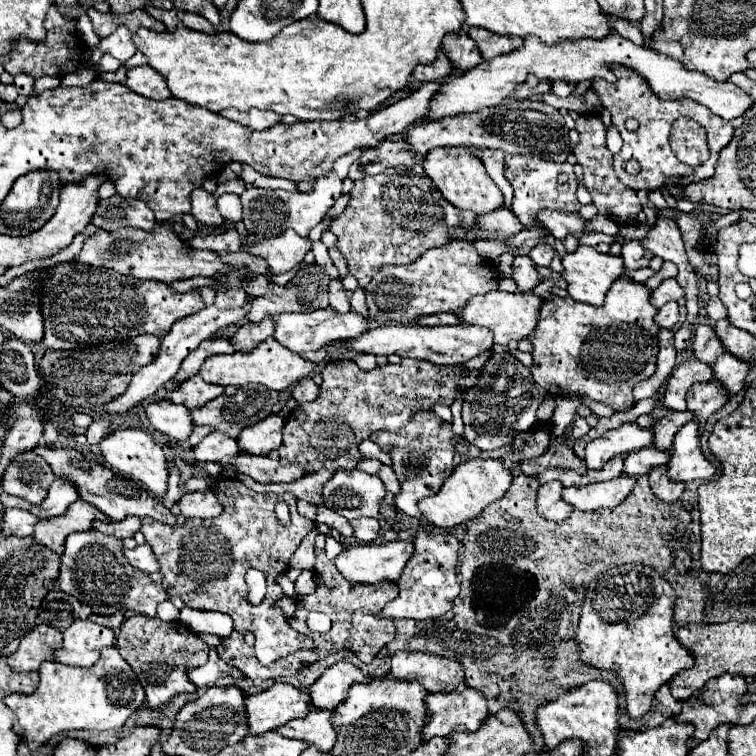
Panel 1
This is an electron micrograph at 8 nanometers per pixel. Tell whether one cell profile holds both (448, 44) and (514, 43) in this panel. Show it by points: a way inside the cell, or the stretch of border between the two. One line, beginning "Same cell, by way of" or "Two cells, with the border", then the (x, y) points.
Two cells, with the border (465, 29), (467, 35), (476, 43), (476, 48), (479, 50), (482, 59)

